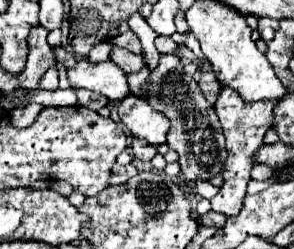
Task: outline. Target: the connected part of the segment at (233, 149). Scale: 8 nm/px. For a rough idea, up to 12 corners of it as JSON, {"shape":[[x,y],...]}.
{"shape":[[224,87],[214,109],[228,159],[212,211],[238,215],[276,101]]}

